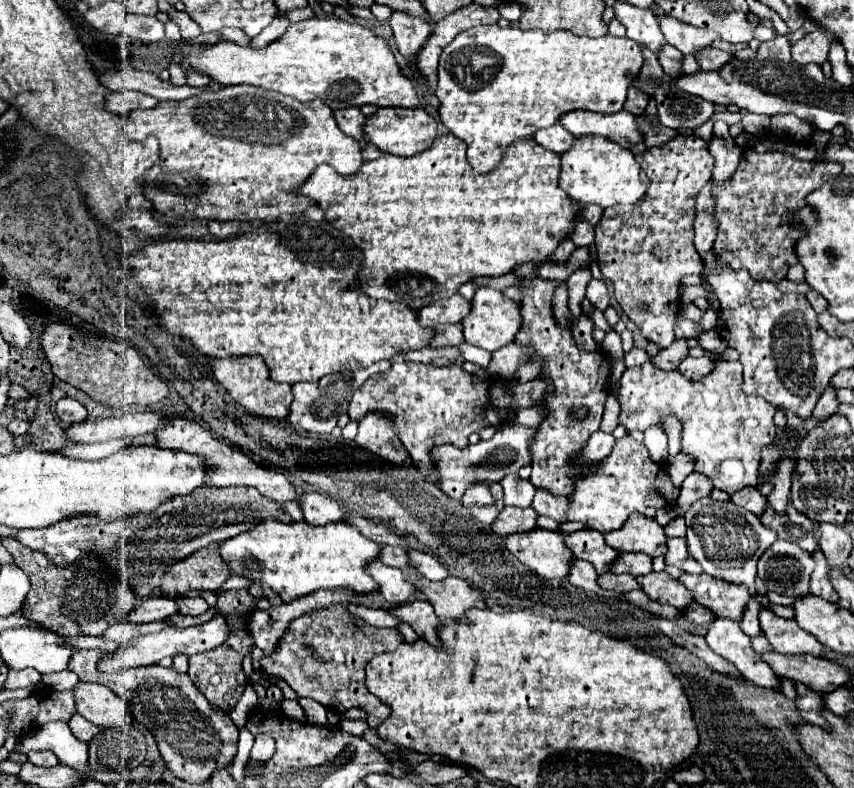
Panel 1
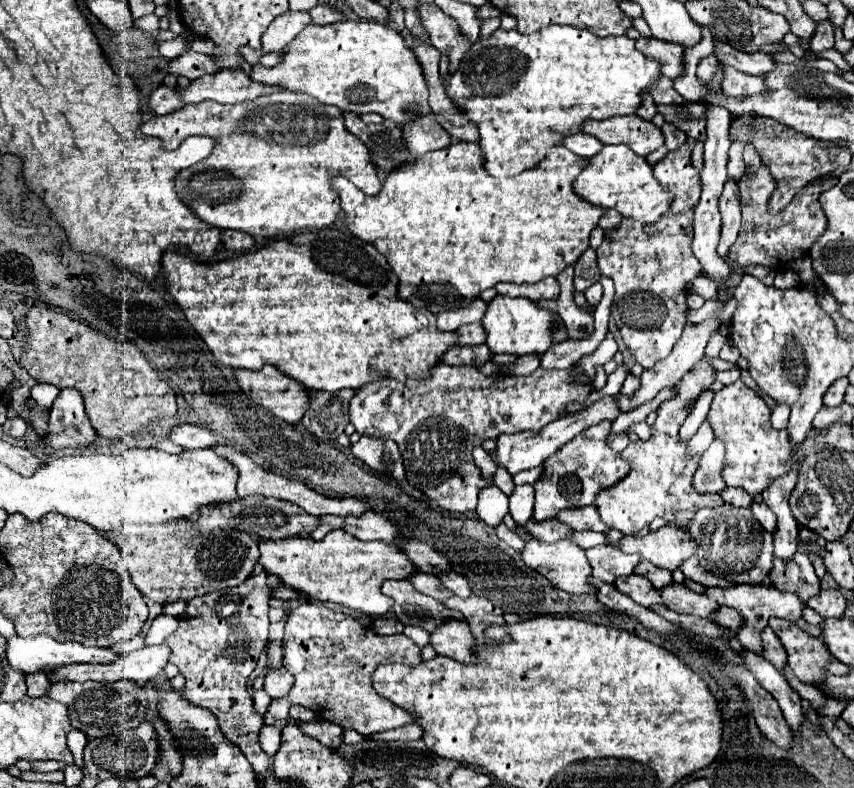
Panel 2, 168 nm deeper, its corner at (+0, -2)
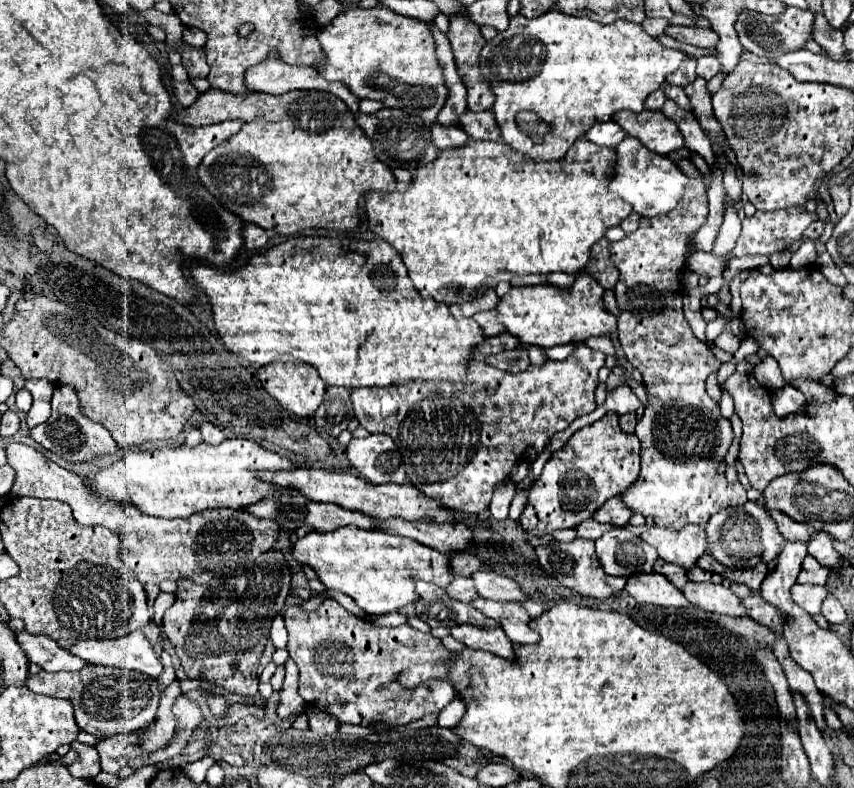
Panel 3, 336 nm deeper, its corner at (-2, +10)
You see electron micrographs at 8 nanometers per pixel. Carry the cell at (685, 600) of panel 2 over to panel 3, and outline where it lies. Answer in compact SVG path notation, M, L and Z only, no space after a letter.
M687 582L687 588L683 590L687 600L695 604L701 610L715 612L715 614L727 614L727 616L747 616L745 606L741 604L741 598L737 598L731 588L723 584L707 584L707 582Z

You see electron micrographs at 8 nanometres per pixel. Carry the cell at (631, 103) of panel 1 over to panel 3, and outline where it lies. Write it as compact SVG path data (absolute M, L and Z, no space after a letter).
M657 90L657 92L653 92L653 94L647 98L647 104L645 104L645 106L647 106L649 110L661 110L665 102L667 102L665 92L663 92L663 90Z

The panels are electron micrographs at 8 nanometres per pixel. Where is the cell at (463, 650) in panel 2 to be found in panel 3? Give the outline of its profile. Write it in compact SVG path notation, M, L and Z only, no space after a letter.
M463 624L463 626L453 626L451 636L473 650L485 650L491 654L499 654L501 658L507 658L507 660L513 660L515 656L513 652L515 646L507 638L503 628L485 630L485 628L473 628L473 626Z

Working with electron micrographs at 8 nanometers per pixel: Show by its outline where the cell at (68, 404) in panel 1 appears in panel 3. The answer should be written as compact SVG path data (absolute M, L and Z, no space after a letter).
M55 388L55 394L53 394L53 400L51 400L51 418L39 426L35 426L31 430L31 438L43 446L45 450L57 454L59 458L71 462L71 464L79 464L79 462L91 462L95 458L101 458L101 456L109 456L109 454L115 454L119 450L117 442L113 440L113 436L109 434L107 428L103 428L101 424L97 422L91 422L87 420L81 412L79 412L79 400L75 396L75 390L73 388Z

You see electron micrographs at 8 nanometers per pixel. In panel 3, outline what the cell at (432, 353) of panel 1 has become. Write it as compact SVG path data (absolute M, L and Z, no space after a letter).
M505 332L505 334L499 334L495 338L487 338L483 344L479 344L479 348L475 348L475 352L481 352L481 354L489 356L489 354L497 354L497 352L519 348L519 344L521 342L519 342L517 336L511 336L509 332Z

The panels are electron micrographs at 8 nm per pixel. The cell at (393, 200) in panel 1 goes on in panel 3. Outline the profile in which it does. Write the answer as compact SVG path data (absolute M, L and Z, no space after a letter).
M467 140L467 144L463 148L453 148L453 150L441 150L439 158L431 164L423 164L415 170L415 178L409 184L407 192L391 192L387 196L381 194L371 194L373 198L373 218L369 220L369 228L383 240L387 240L391 246L397 248L397 252L401 254L409 278L413 280L415 288L421 292L423 298L433 298L437 302L445 302L445 304L463 304L469 300L475 300L479 296L483 296L489 288L495 288L499 282L503 280L511 280L513 276L525 276L525 274L549 274L549 272L567 272L567 274L579 274L587 268L587 264L591 262L591 246L595 242L599 242L605 232L613 226L619 226L631 212L631 204L627 204L625 200L621 200L619 196L609 192L609 182L615 174L615 162L617 162L617 152L615 148L605 148L605 146L597 146L589 140L577 140L567 156L563 160L553 160L553 162L535 162L531 160L531 156L513 150L511 146L503 144L503 142L477 142L477 140Z

